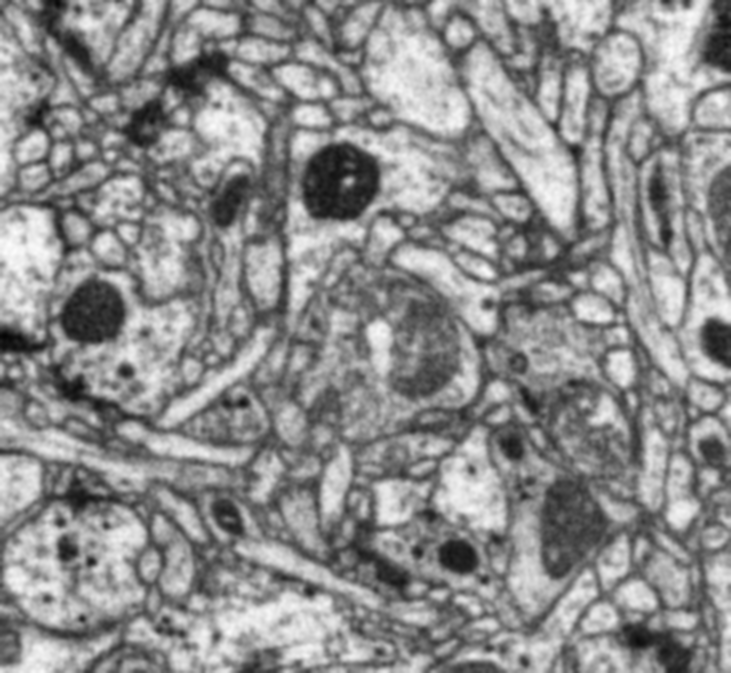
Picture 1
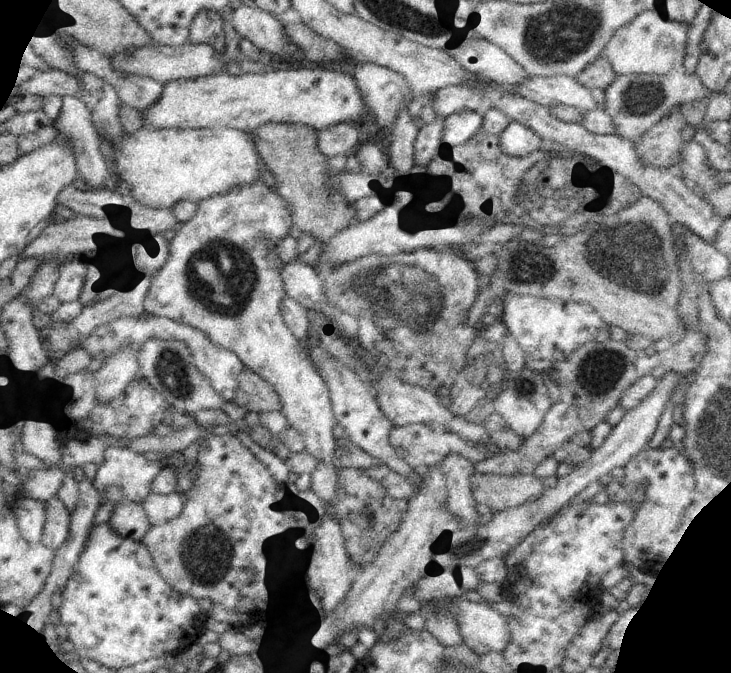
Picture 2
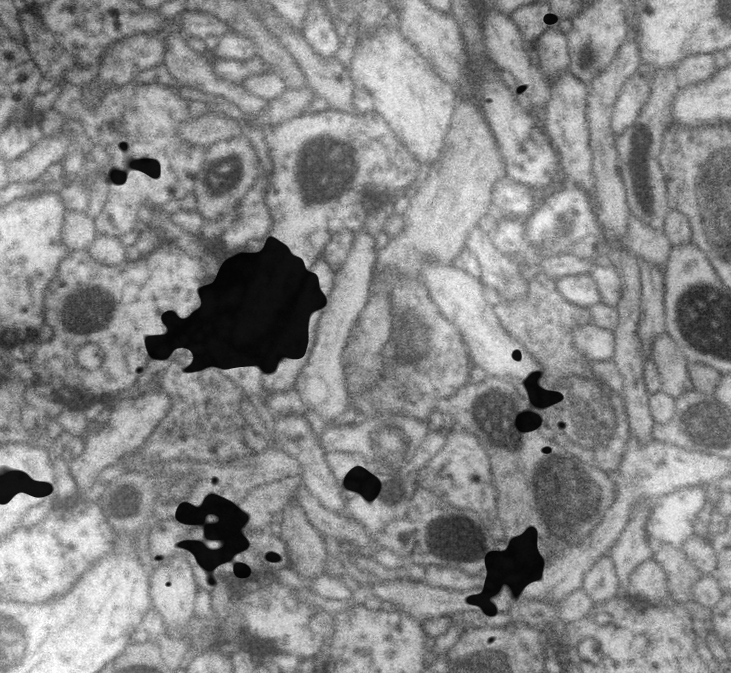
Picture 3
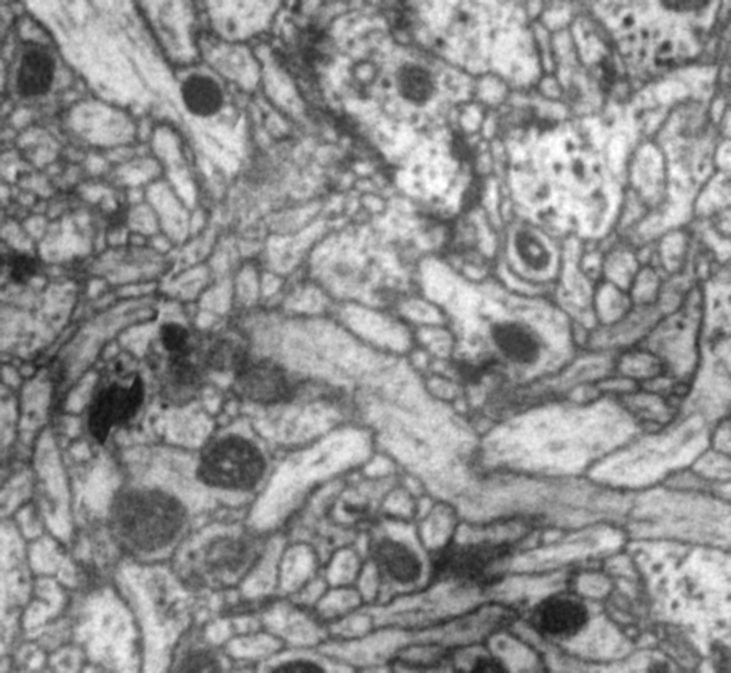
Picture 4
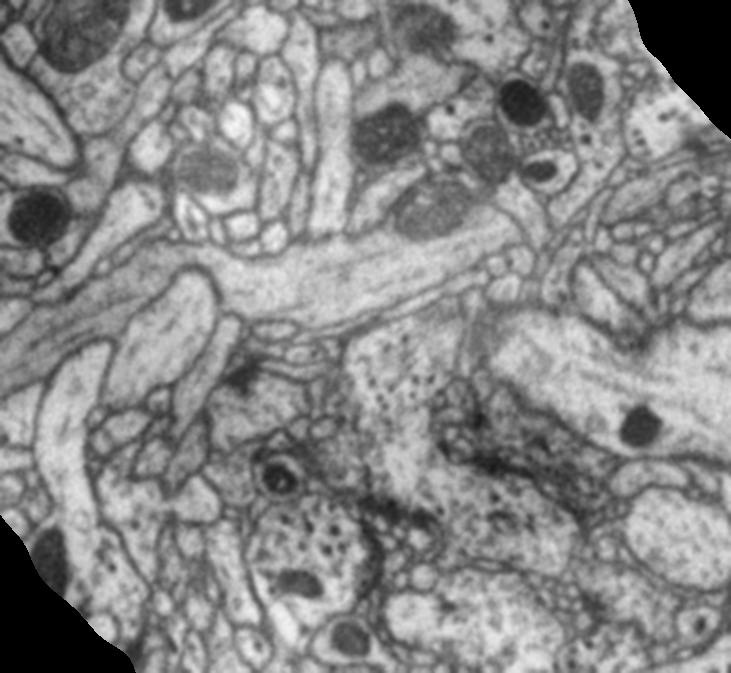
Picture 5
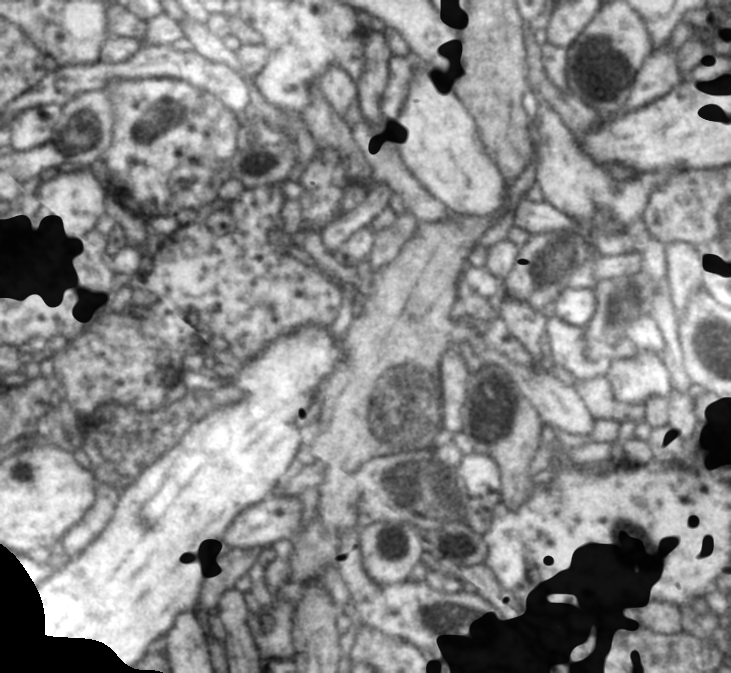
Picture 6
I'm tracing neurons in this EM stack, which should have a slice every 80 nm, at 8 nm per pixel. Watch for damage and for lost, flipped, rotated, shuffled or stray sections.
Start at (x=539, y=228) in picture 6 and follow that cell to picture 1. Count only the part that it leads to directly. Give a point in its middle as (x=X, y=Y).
(x=516, y=208)

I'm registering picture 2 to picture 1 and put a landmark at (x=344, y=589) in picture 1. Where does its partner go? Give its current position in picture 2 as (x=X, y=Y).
(x=570, y=486)

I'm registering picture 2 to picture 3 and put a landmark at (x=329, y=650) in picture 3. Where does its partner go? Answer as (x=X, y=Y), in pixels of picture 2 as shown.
(x=626, y=536)

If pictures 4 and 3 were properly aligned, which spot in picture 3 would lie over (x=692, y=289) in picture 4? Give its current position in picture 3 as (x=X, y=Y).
(x=227, y=4)

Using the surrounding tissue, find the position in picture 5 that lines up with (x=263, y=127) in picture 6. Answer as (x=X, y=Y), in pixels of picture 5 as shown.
(x=240, y=487)

